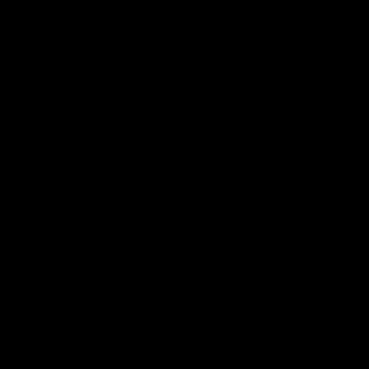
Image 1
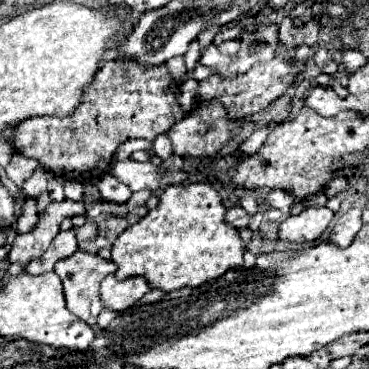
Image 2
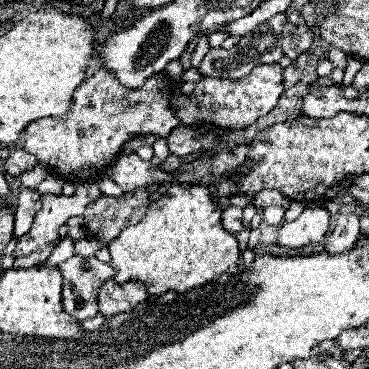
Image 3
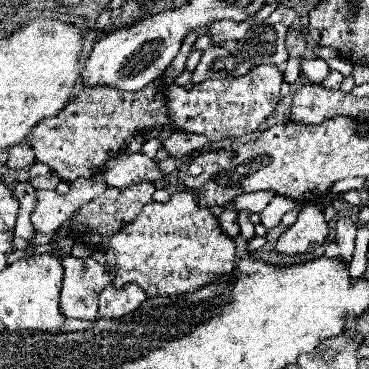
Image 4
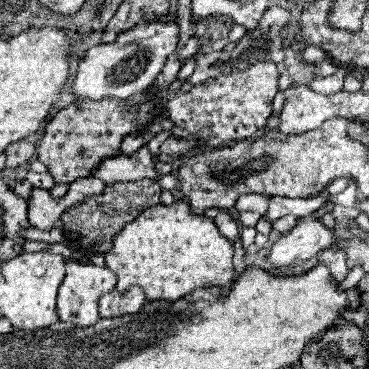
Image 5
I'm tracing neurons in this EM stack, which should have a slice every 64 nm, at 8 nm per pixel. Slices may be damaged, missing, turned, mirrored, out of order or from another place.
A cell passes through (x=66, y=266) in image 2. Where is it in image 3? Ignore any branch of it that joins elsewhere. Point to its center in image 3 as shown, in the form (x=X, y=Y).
(x=83, y=277)

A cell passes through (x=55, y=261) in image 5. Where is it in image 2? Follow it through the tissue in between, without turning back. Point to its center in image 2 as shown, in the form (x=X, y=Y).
(x=32, y=307)

